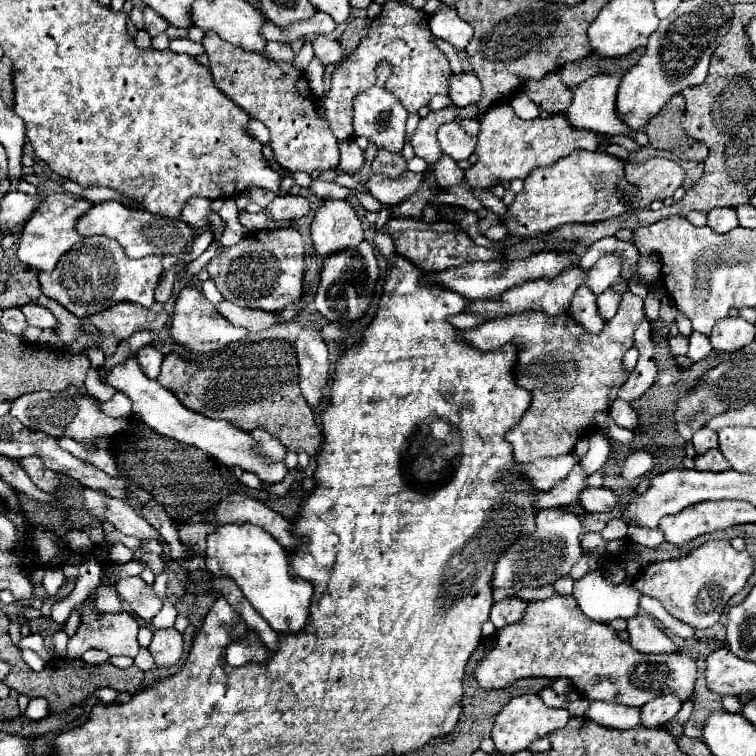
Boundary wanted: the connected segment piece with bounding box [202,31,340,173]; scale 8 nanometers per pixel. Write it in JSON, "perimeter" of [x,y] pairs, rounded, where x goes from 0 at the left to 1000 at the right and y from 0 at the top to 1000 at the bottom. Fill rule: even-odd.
{"perimeter":[[[272,41],[267,60],[278,75],[278,94],[288,118],[328,147],[336,157],[347,160],[357,173],[357,194],[365,213],[386,226],[413,229],[415,224],[431,226],[447,218],[447,184],[437,171],[437,160],[421,152],[421,139],[415,136],[415,123],[397,91],[386,83],[357,81],[349,73],[336,73],[304,62],[283,41]]]}

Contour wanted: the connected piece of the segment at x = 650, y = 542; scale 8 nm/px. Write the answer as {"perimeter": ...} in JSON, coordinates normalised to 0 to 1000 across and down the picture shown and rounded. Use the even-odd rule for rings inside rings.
{"perimeter":[[[833,692],[831,694],[831,713],[836,713],[839,718],[847,718],[852,724],[870,724],[878,716],[878,708],[870,697],[849,702],[849,697],[844,697],[841,692]]]}

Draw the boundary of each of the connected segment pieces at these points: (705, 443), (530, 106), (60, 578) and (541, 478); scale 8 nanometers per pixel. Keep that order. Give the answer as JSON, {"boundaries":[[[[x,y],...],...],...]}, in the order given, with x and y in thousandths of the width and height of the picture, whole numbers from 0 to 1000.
{"boundaries":[[[[929,565],[926,570],[921,570],[921,573],[918,573],[915,586],[918,586],[918,591],[921,591],[921,599],[923,599],[923,602],[929,602],[929,599],[934,599],[937,594],[950,591],[947,570],[939,570],[937,565]]],[[[688,120],[685,126],[680,126],[680,128],[675,131],[675,139],[677,139],[680,149],[683,149],[688,157],[709,157],[709,155],[714,152],[714,144],[709,142],[706,134],[701,134],[701,128],[698,128],[693,120]]],[[[61,758],[58,761],[58,776],[63,782],[63,787],[71,787],[77,782],[77,776],[85,771],[85,758]]],[[[738,602],[738,604],[722,604],[709,607],[706,612],[690,612],[688,620],[712,649],[728,649],[730,644],[746,639],[754,620],[762,615],[759,602]]]]}

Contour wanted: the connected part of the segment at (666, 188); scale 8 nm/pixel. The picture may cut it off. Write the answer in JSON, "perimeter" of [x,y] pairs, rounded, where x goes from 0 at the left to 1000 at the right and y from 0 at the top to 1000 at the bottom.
{"perimeter":[[[881,208],[831,216],[828,237],[844,247],[844,263],[839,263],[836,276],[854,276],[862,266],[878,266],[881,261],[889,261],[892,253],[902,245],[905,231],[905,224]]]}

